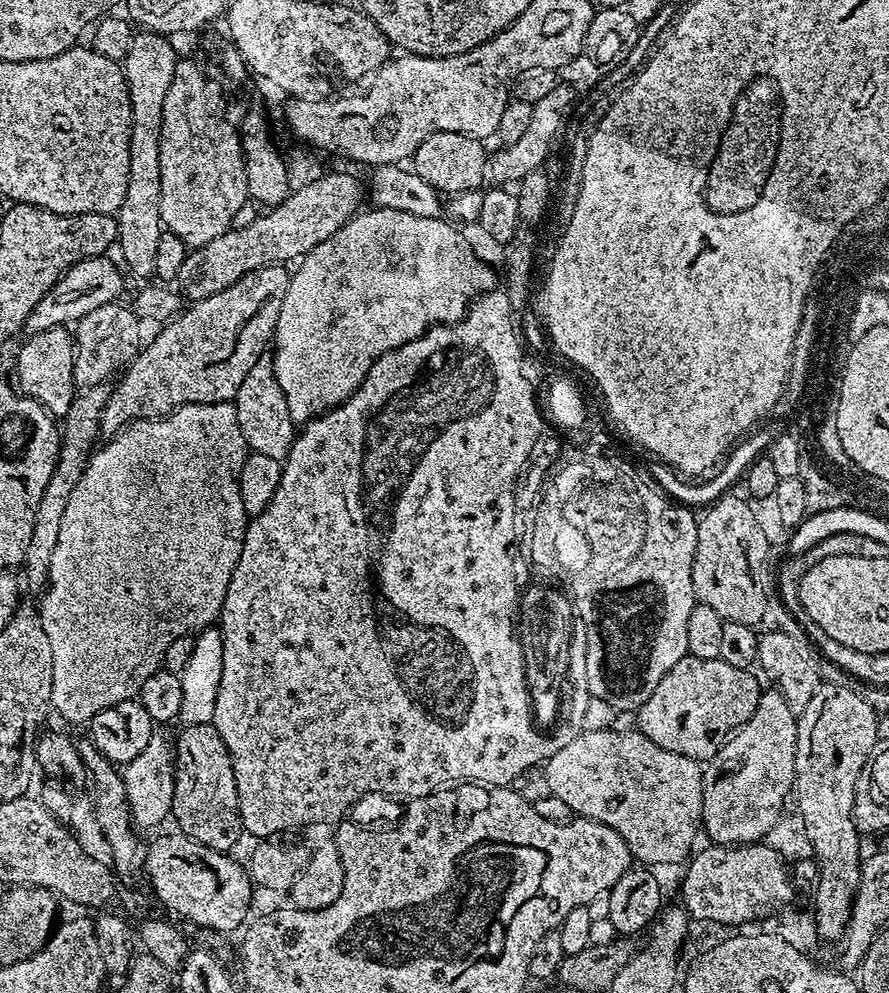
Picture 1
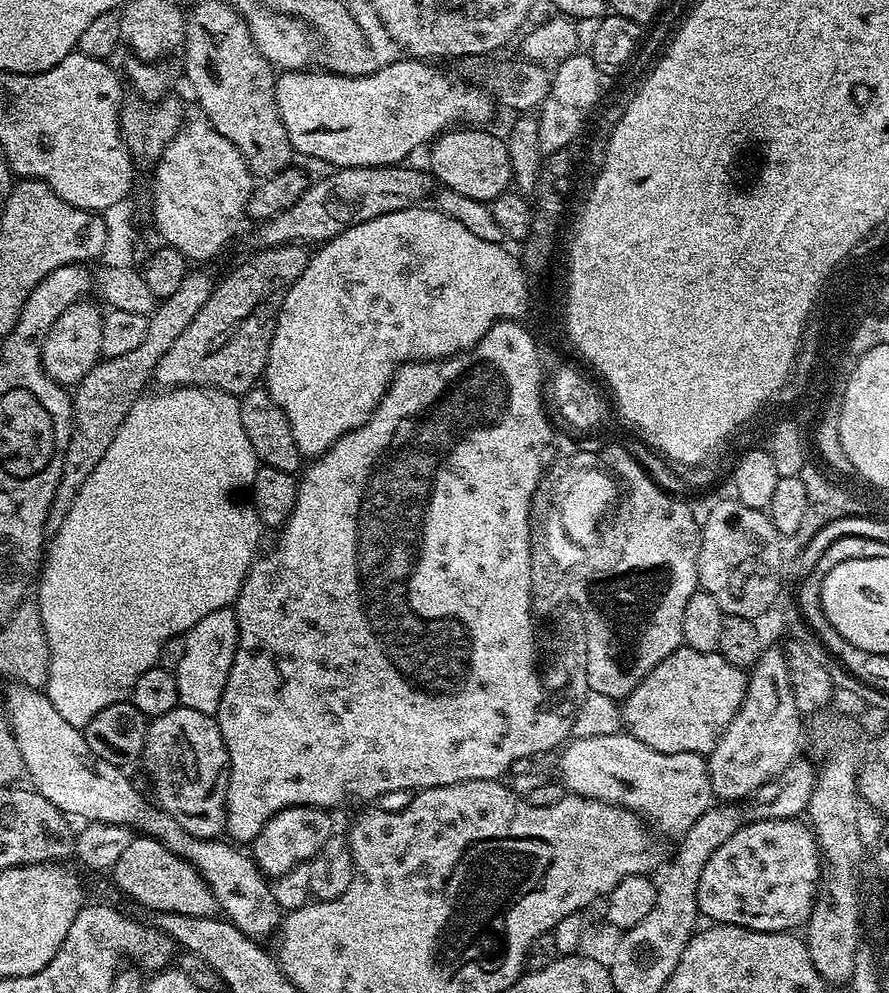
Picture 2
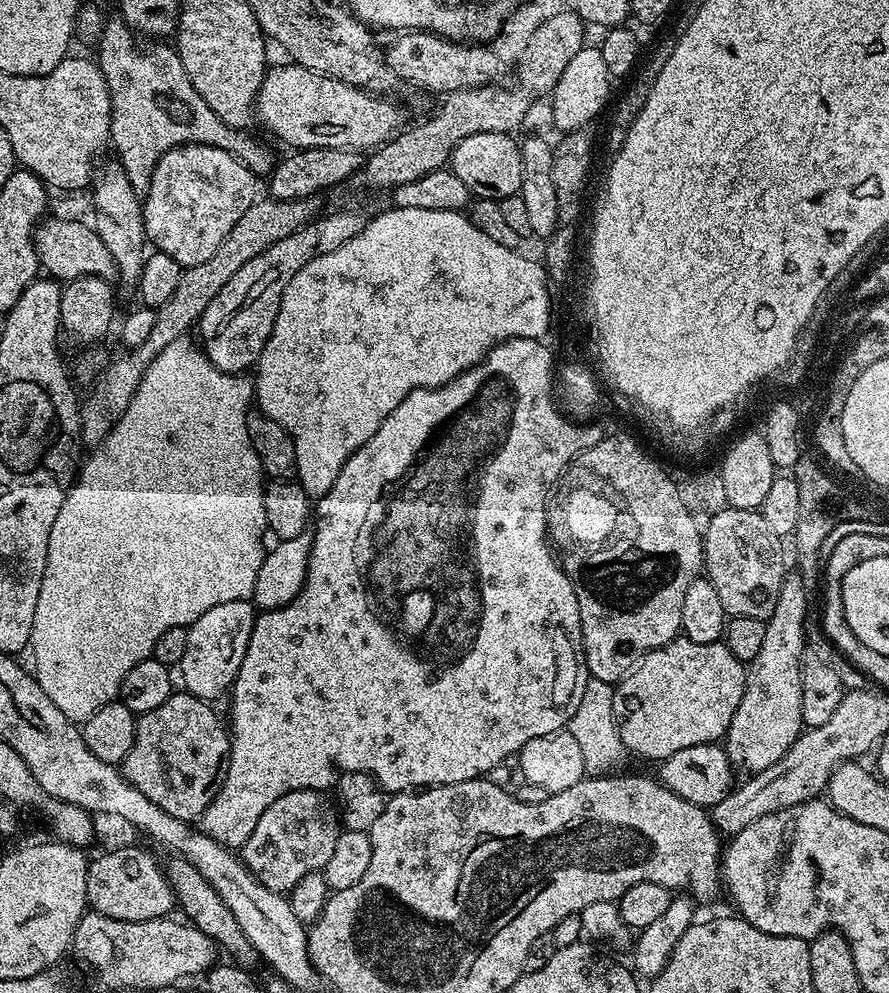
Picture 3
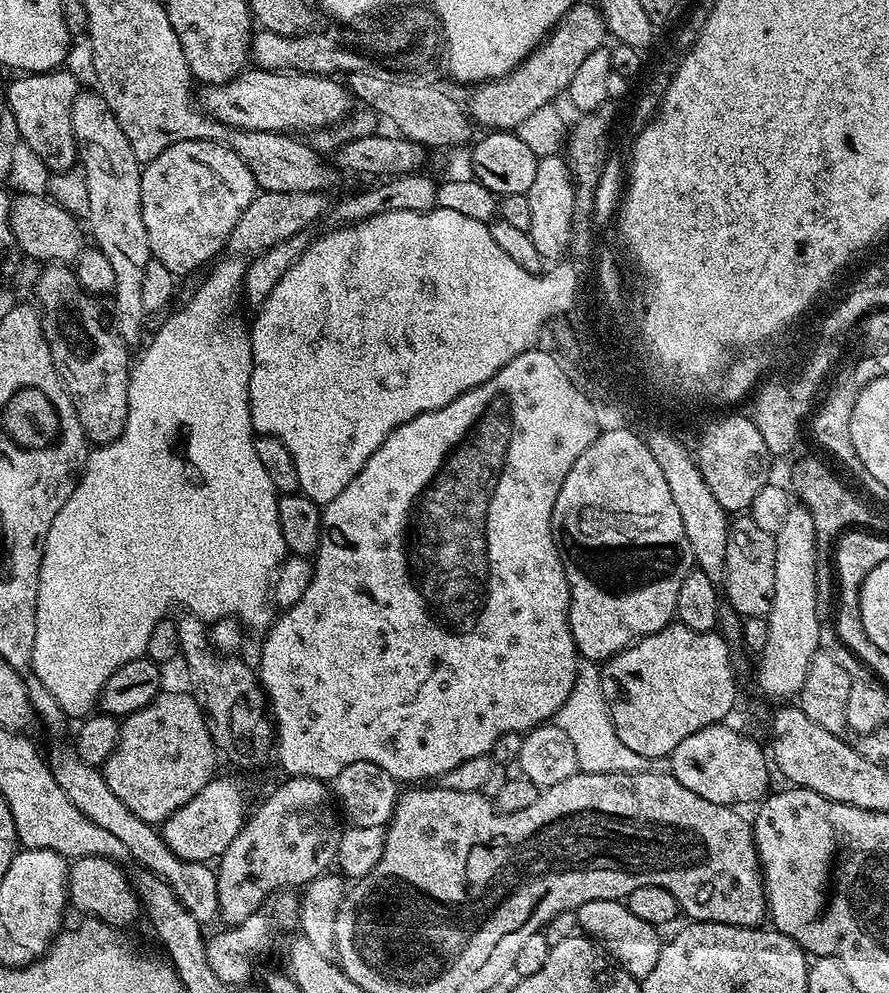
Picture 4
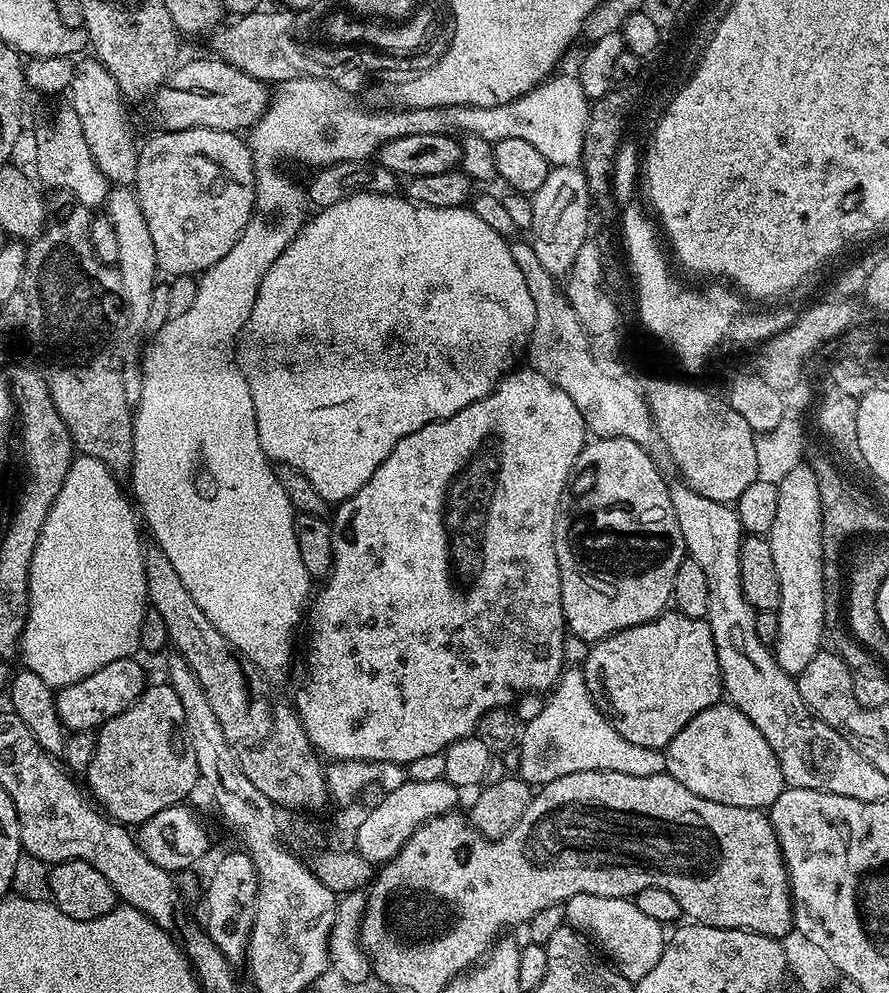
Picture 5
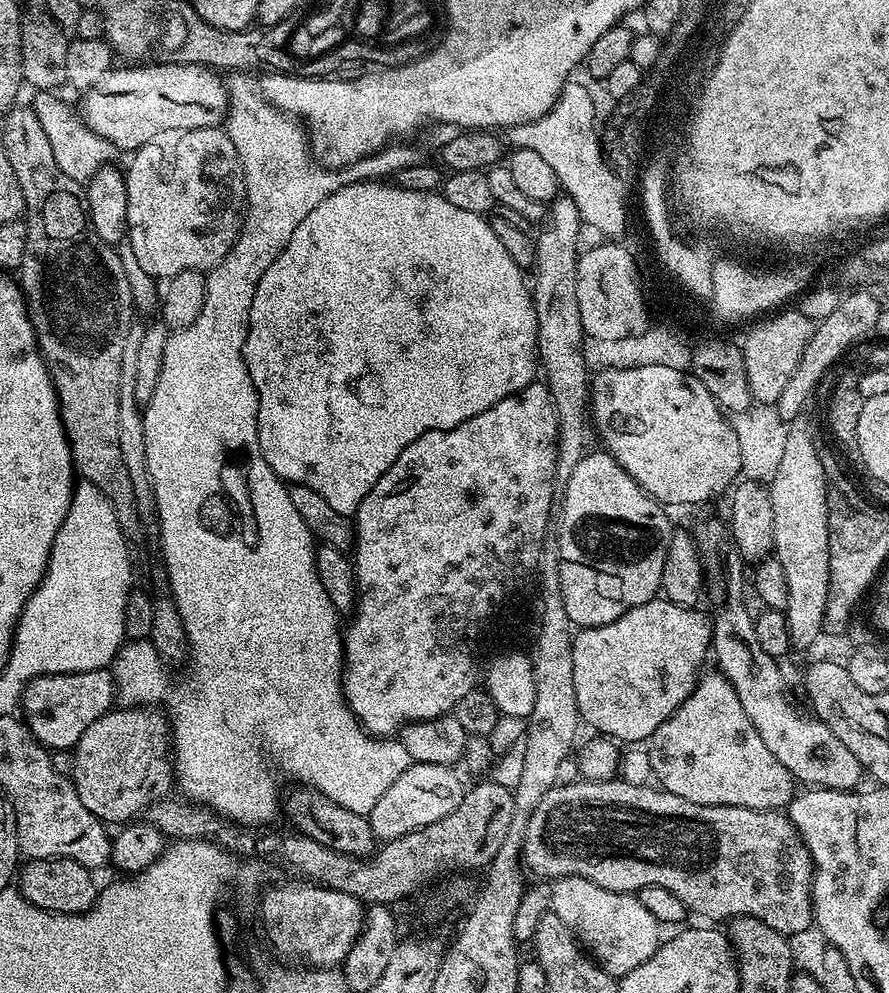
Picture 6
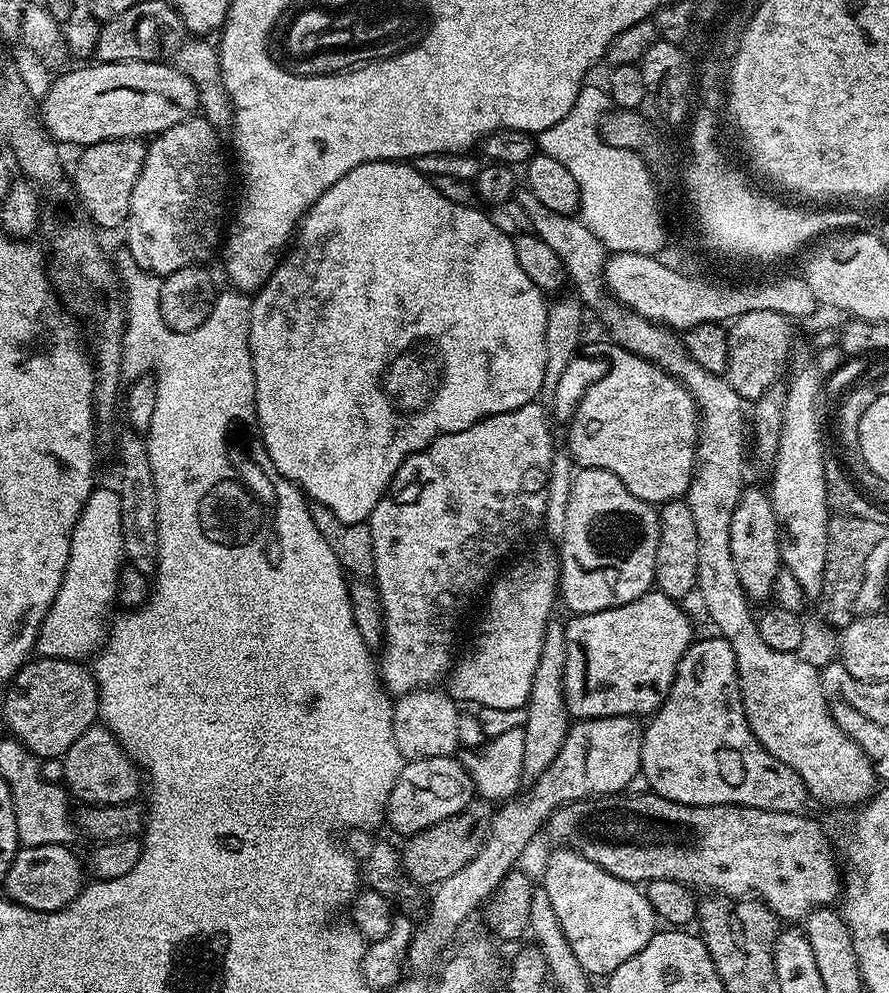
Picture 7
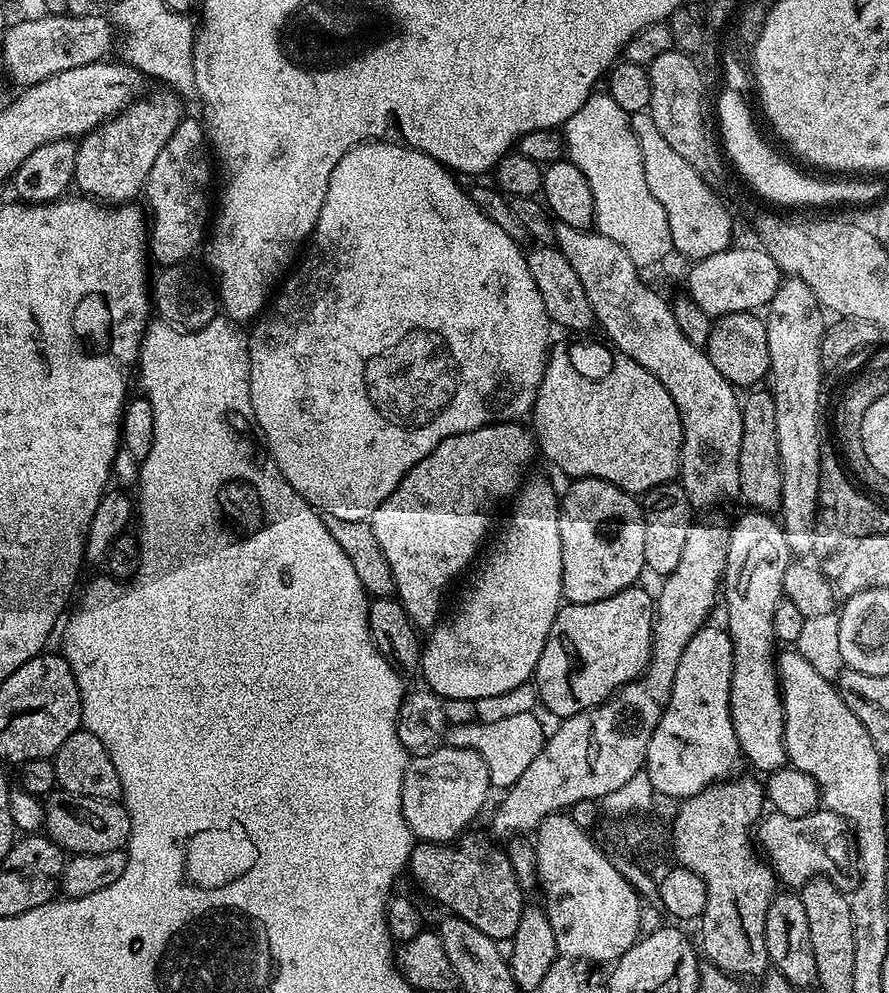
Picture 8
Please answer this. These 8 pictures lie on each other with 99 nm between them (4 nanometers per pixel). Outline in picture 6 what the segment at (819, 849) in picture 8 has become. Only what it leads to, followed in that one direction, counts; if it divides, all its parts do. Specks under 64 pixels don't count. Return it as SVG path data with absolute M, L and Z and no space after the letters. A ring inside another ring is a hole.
M580 778L577 781L577 784L557 783L542 798L542 802L538 804L538 808L534 810L533 816L530 818L529 828L526 830L522 860L529 873L532 871L534 875L540 876L536 878L544 882L555 882L561 880L563 876L581 876L606 890L631 892L633 894L638 894L646 886L662 886L666 890L670 890L670 894L675 894L688 908L689 913L696 915L697 912L698 915L705 916L708 919L705 921L720 922L716 920L724 920L723 922L731 922L738 916L749 916L750 918L758 918L758 922L766 922L766 926L770 926L770 930L778 930L783 936L789 938L795 938L799 932L804 932L808 927L810 929L813 927L812 877L814 869L810 858L810 850L806 850L798 830L783 811L759 812L749 808L722 806L721 804L702 806L694 802L686 802L686 798L678 798L659 786L653 786L651 783L631 785L630 782L621 778L610 780L585 780Z

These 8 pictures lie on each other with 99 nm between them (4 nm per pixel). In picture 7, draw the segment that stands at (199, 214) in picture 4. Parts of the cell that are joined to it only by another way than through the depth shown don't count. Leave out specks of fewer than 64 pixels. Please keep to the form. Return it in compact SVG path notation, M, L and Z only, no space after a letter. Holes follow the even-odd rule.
M197 114L178 122L178 126L170 126L170 130L161 132L147 145L148 153L132 191L126 221L126 247L144 272L163 278L182 267L203 265L215 252L217 255L226 232L224 207L228 204L228 164L224 161L220 136L221 133L209 120Z

